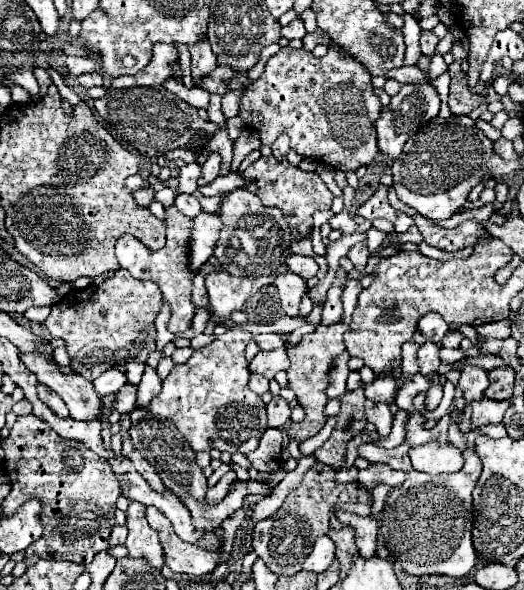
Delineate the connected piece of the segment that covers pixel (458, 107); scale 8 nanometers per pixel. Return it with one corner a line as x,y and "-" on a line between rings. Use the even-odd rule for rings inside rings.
454,61
454,63
448,67
448,73
450,73
450,77
452,77
448,105
450,105
450,111
452,111
454,115
468,115
468,113
474,111
478,105
482,105
482,103
492,103
492,101
500,99
500,95
496,95
496,91
494,91
492,85
486,85
480,93
472,93
470,87
468,87
468,81
466,81
466,73
462,71
462,67
460,67
458,61

